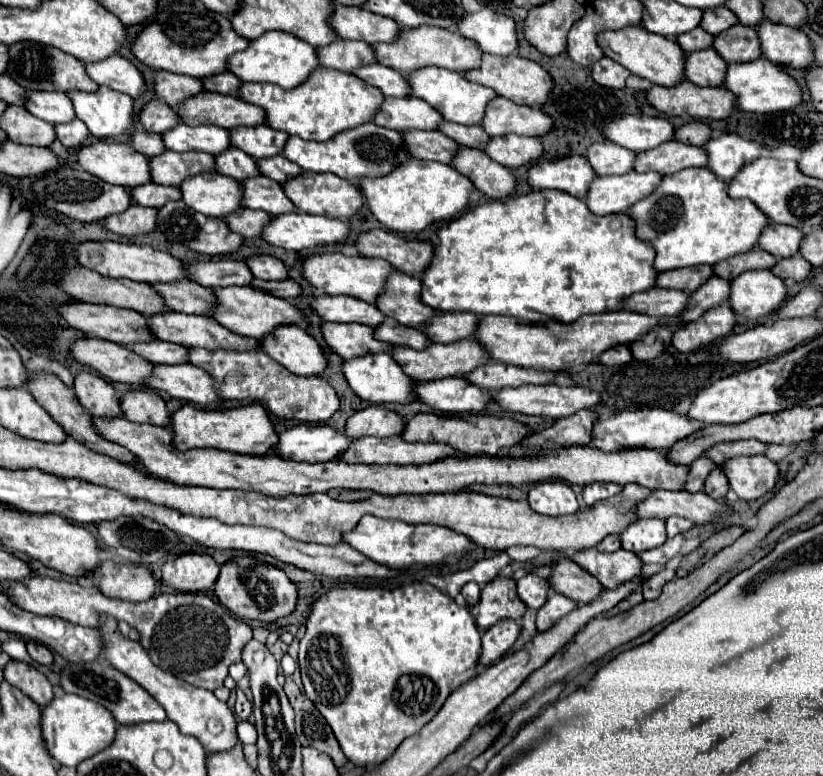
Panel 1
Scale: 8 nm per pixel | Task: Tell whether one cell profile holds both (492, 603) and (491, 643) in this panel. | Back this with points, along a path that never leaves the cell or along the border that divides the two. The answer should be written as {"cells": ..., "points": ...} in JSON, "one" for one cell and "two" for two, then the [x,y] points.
{"cells":"two","points":[[482,631],[488,630],[490,627],[492,627],[492,625],[495,625],[496,623],[503,621],[504,619],[513,619],[518,621]]}

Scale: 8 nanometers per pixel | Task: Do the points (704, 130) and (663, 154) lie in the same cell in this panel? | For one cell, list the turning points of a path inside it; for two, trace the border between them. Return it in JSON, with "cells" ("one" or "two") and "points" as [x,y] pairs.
{"cells":"two","points":[[673,138],[680,143],[685,143],[696,147],[702,147]]}

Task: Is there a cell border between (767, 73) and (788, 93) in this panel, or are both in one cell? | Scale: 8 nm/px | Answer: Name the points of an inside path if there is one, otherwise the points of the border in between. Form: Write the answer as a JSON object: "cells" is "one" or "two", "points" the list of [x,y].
{"cells":"one","points":[[768,90]]}

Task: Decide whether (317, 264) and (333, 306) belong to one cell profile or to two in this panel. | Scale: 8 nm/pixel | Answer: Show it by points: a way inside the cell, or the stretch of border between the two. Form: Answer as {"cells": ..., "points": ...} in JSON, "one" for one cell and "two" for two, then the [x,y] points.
{"cells":"two","points":[[316,293],[331,296],[350,296],[355,297],[356,299],[363,299],[368,303],[375,304]]}

